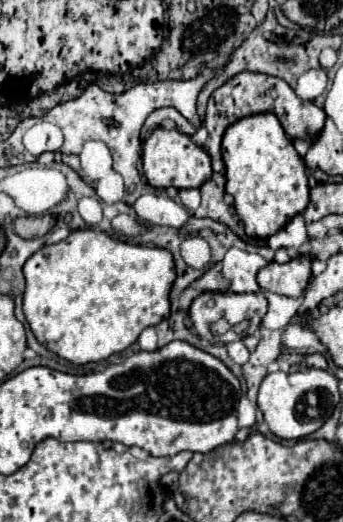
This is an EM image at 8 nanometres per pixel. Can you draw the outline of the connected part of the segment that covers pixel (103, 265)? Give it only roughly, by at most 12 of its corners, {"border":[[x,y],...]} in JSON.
{"border":[[74,230],[24,264],[48,350],[98,362],[170,316],[166,248]]}

